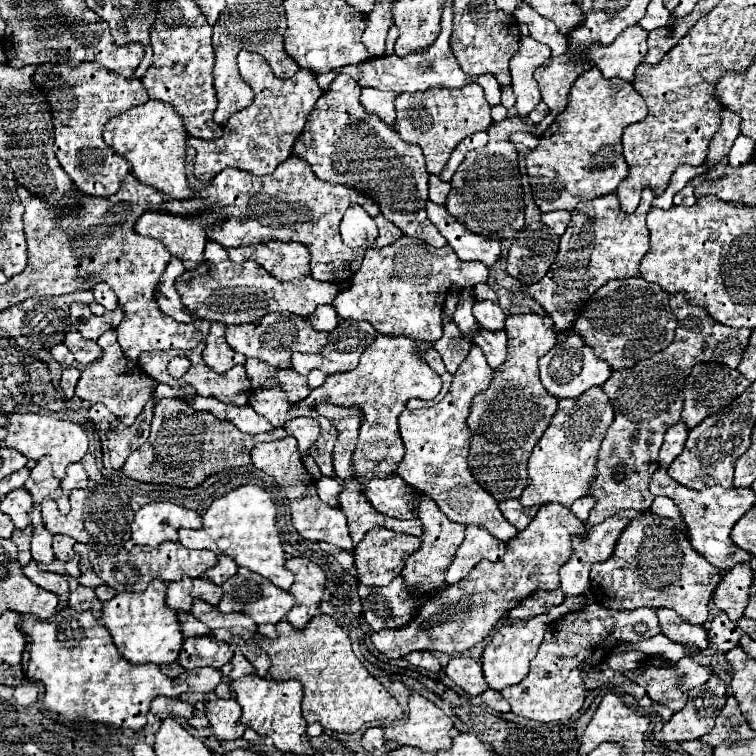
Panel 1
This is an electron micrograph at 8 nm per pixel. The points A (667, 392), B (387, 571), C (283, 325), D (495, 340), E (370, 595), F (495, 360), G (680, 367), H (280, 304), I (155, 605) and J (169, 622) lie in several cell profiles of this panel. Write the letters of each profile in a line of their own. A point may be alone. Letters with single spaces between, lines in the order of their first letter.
A G
B
C
D F
E
H
I J

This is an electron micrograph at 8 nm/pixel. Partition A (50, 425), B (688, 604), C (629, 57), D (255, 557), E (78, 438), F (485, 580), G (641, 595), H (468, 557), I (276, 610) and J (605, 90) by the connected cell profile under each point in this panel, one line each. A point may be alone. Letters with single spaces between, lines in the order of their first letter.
A E
B G
C
D
F
H
I
J

